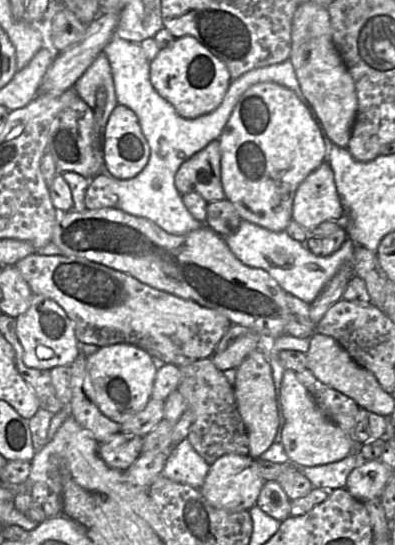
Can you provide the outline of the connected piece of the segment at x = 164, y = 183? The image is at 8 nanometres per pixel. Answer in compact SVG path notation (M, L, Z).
M113 35L103 49L108 58L118 104L130 108L137 116L142 133L150 147L145 168L131 179L117 179L105 168L112 191L117 197L117 208L137 217L147 218L169 234L183 235L204 224L197 221L185 207L182 195L176 189L174 179L179 167L211 141L218 140L230 115L242 94L251 86L262 82L274 82L294 91L307 106L313 119L322 129L321 122L309 101L302 94L293 64L288 59L282 63L256 68L232 80L222 103L212 112L194 119L181 117L172 104L162 98L150 81L150 61L139 43L132 43Z

